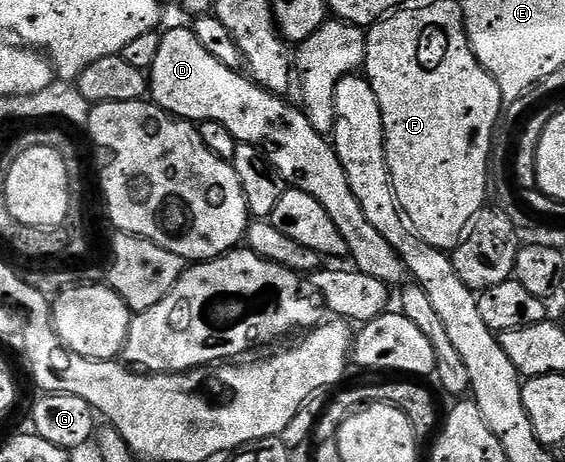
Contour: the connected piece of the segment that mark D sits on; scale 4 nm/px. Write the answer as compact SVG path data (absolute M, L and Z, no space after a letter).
M188 26L173 27L169 32L166 30L162 34L159 54L155 56L155 65L149 68L147 78L148 94L157 106L179 119L223 125L223 129L227 129L227 133L231 133L231 137L235 137L238 143L246 143L262 151L267 161L271 161L271 165L275 165L275 169L283 173L283 181L292 190L315 197L315 201L319 201L319 205L327 209L331 221L339 225L339 234L342 235L343 241L347 241L348 258L353 259L352 266L356 270L367 273L367 277L376 277L391 289L400 288L406 282L405 262L401 260L399 253L395 253L395 249L391 249L391 245L387 245L387 241L373 228L371 221L367 221L359 201L355 201L355 193L351 193L347 173L343 173L343 165L335 153L332 142L326 136L320 135L315 125L311 125L311 121L307 121L300 106L292 107L287 101L288 98L266 91L258 83L253 82L248 74L232 71L227 69L227 65L215 61L215 57L211 57L211 53L207 53L203 45L199 45L199 37L195 37L195 33Z

